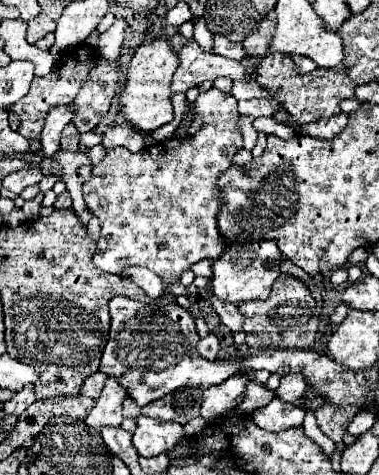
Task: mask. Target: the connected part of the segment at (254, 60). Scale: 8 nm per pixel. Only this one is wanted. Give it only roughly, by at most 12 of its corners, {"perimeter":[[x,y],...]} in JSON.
{"perimeter":[[195,40],[177,52],[172,92],[219,77],[251,82],[265,56],[237,62]]}

